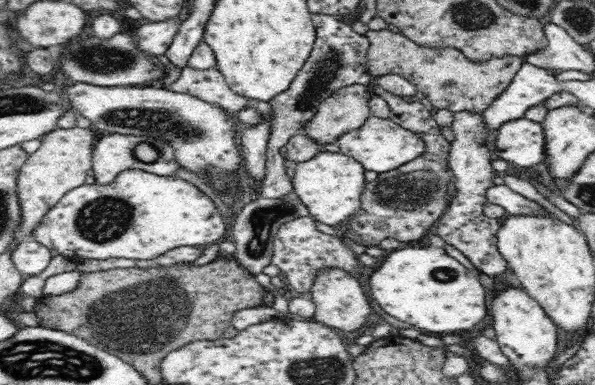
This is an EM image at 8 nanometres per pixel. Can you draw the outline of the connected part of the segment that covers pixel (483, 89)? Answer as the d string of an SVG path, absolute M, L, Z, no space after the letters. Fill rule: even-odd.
M393 27L368 30L365 36L369 39L367 64L374 79L396 73L415 85L435 109L449 109L454 114L460 111L483 113L498 95L504 93L526 58L504 56L492 57L488 61L470 61L456 48L422 47Z

